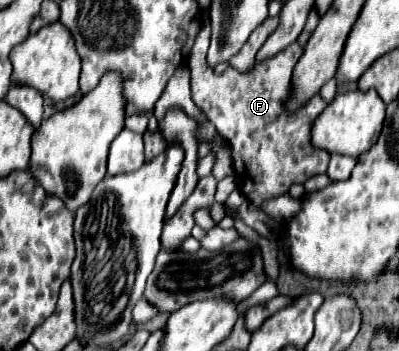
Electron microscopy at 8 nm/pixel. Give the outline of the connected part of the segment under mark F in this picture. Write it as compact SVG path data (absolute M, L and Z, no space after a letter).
M203 16L201 30L195 38L195 44L191 48L189 62L187 62L189 68L191 68L191 98L193 98L195 106L205 112L205 116L215 124L217 132L231 146L235 178L237 178L237 186L239 186L241 194L247 196L247 200L255 208L261 208L263 202L267 202L275 196L287 194L293 184L303 184L311 176L325 174L327 164L329 164L329 154L325 150L313 148L313 144L309 140L309 132L311 132L311 126L313 126L313 120L317 118L317 114L307 112L305 104L297 110L287 110L285 108L285 102L287 102L289 94L283 92L283 84L291 84L291 72L293 72L293 66L297 64L297 60L303 56L303 46L297 44L297 42L289 44L279 54L259 62L253 68L255 72L249 74L249 76L241 76L241 72L237 72L233 68L229 68L225 74L217 76L205 62L207 48L209 48L209 18Z

